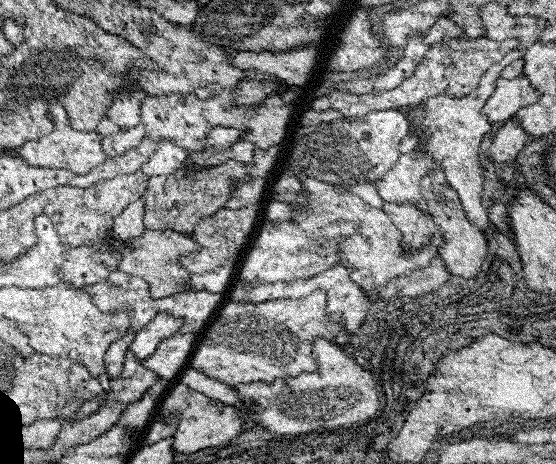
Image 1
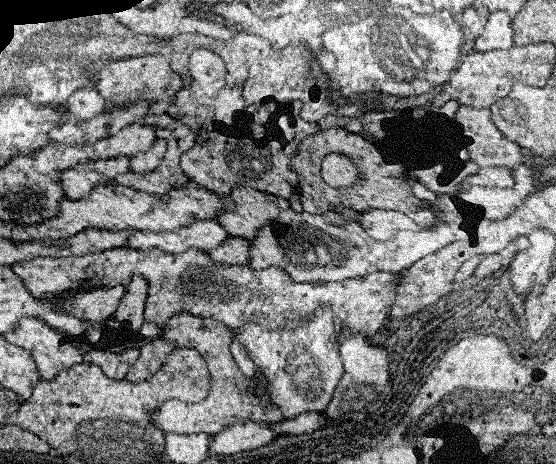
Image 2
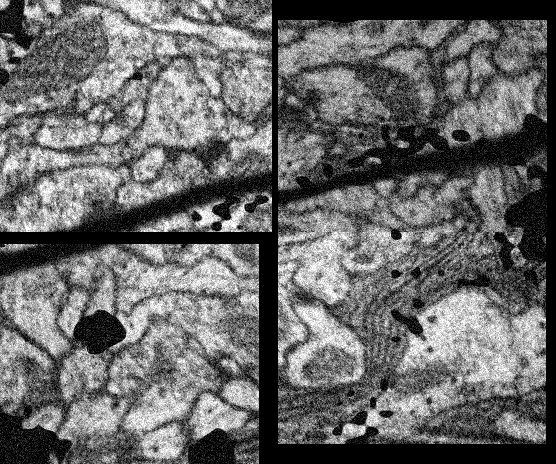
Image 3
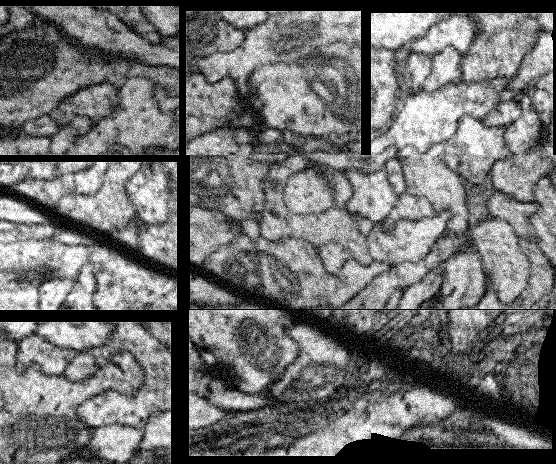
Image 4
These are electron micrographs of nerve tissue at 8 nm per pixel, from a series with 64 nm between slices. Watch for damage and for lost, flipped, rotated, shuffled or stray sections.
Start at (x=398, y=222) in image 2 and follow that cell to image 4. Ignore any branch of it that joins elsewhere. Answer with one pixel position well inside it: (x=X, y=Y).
(x=333, y=257)

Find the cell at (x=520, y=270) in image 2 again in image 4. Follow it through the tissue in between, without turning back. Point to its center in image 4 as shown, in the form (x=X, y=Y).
(x=464, y=285)

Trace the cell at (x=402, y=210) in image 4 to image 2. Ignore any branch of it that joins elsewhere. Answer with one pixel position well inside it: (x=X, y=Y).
(x=490, y=177)

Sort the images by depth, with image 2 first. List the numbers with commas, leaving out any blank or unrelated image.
2, 4, 3, 1

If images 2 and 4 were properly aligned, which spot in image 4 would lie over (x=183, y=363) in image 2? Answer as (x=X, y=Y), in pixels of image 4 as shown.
(x=120, y=362)

